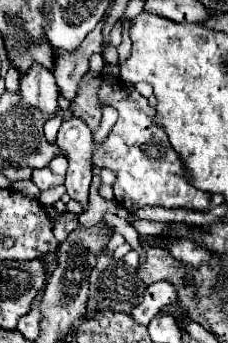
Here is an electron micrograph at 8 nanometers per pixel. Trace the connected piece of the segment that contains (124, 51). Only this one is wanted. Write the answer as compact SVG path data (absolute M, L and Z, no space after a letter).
M128 18L125 19L123 23L122 42L117 48L118 55L119 55L119 63L123 63L131 55L132 42L128 32L130 25L131 25L131 21L129 21Z

